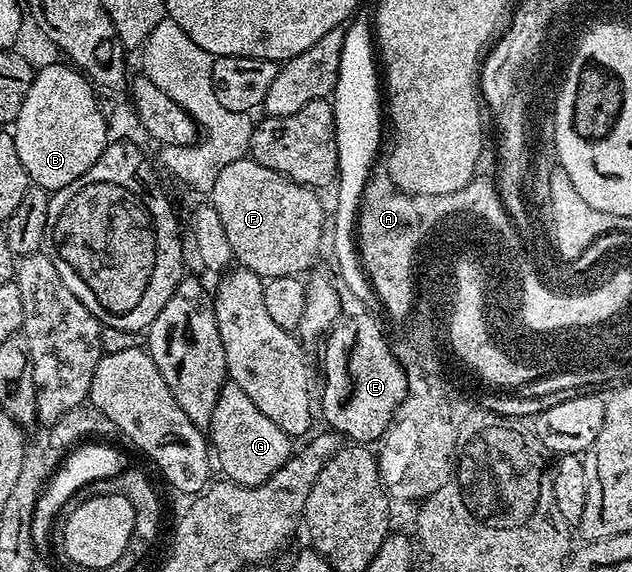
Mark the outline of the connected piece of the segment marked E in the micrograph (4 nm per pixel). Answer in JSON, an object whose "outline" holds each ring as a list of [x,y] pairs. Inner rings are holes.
{"outline":[[[361,313],[357,319],[341,322],[332,328],[330,334],[323,340],[324,346],[324,397],[320,405],[324,409],[324,419],[329,428],[340,432],[345,440],[356,445],[371,444],[377,437],[383,435],[396,414],[400,404],[409,394],[407,373],[398,358],[397,352],[384,343],[385,332],[375,323],[373,316]],[[344,347],[352,347],[348,351],[348,359],[344,356]]]}

